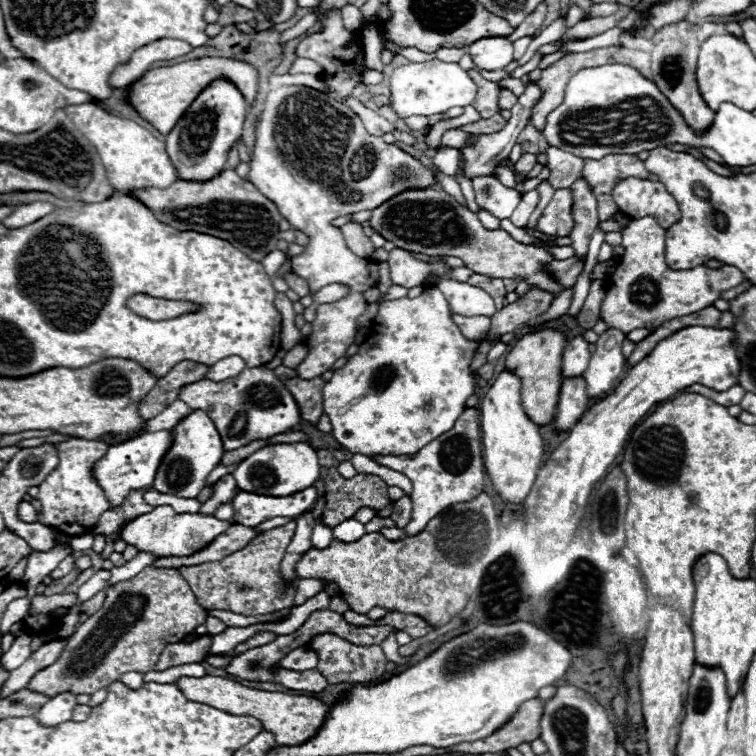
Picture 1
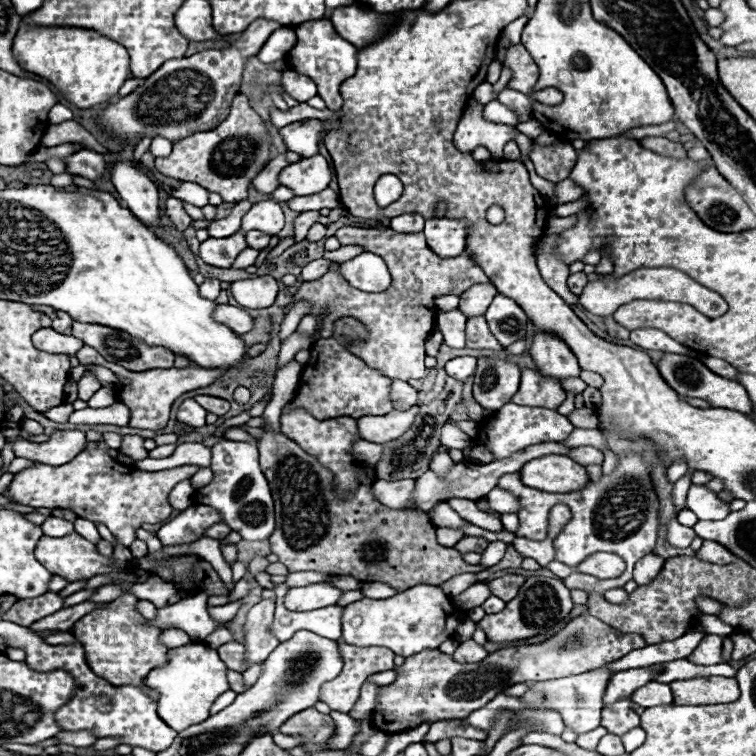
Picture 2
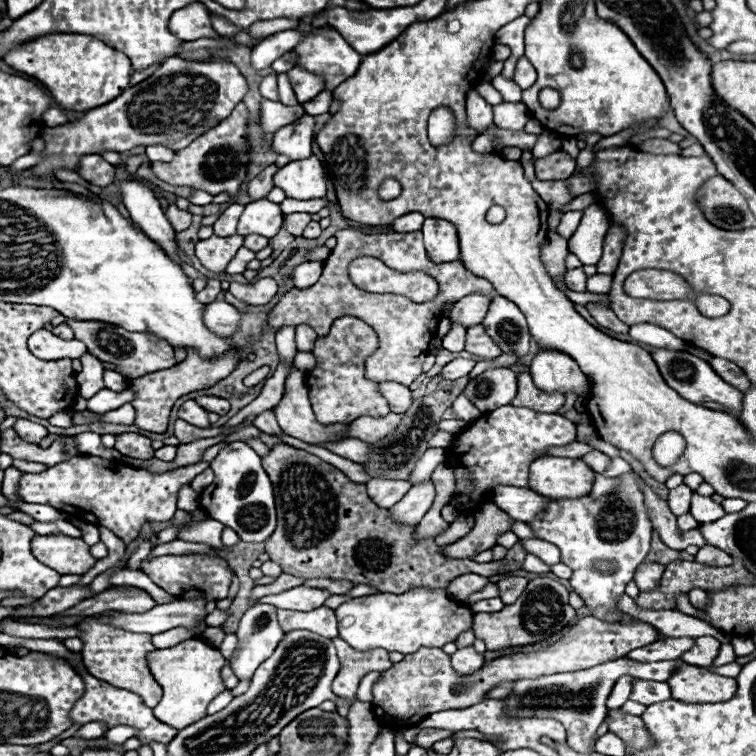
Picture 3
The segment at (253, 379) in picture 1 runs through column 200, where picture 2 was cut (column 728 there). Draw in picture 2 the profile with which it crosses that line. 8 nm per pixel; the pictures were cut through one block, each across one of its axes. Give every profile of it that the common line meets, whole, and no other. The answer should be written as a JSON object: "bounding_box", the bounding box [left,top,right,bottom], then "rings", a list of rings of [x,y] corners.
{"bounding_box":[660,354,752,414],"rings":[[[664,354],[664,358],[660,360],[660,374],[668,382],[668,386],[672,390],[676,390],[678,394],[708,400],[708,404],[712,408],[726,408],[726,410],[734,410],[734,412],[742,412],[742,414],[752,414],[752,402],[750,402],[746,390],[738,382],[730,382],[728,378],[722,378],[722,376],[706,370],[706,366],[702,366],[700,360],[694,360],[690,356],[682,356],[682,354]]]}

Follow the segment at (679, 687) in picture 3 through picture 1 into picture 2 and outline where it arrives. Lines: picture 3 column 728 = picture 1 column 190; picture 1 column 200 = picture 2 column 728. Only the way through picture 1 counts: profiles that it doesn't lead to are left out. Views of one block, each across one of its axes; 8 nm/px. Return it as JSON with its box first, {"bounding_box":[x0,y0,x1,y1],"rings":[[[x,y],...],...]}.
{"bounding_box":[670,676,738,706],"rings":[[[710,676],[692,678],[670,684],[674,692],[674,703],[682,706],[700,706],[734,702],[738,698],[736,678]]]}

